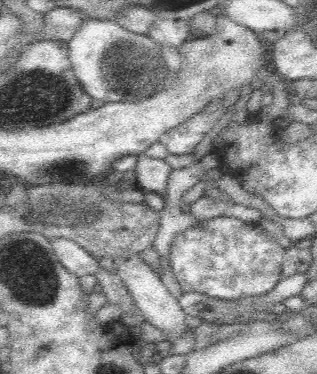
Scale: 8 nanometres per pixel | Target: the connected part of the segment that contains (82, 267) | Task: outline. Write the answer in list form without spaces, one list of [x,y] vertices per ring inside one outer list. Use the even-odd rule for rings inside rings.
[[[56,237],[56,239],[52,239],[51,246],[58,261],[70,270],[70,273],[78,277],[82,277],[82,275],[95,276],[98,273],[99,260],[75,241]]]

